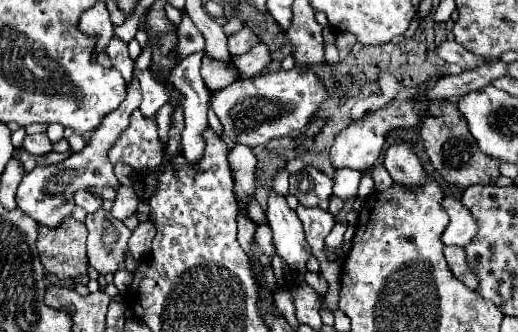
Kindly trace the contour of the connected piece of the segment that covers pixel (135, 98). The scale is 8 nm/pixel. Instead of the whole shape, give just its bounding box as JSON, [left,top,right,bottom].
[17,77,141,227]

